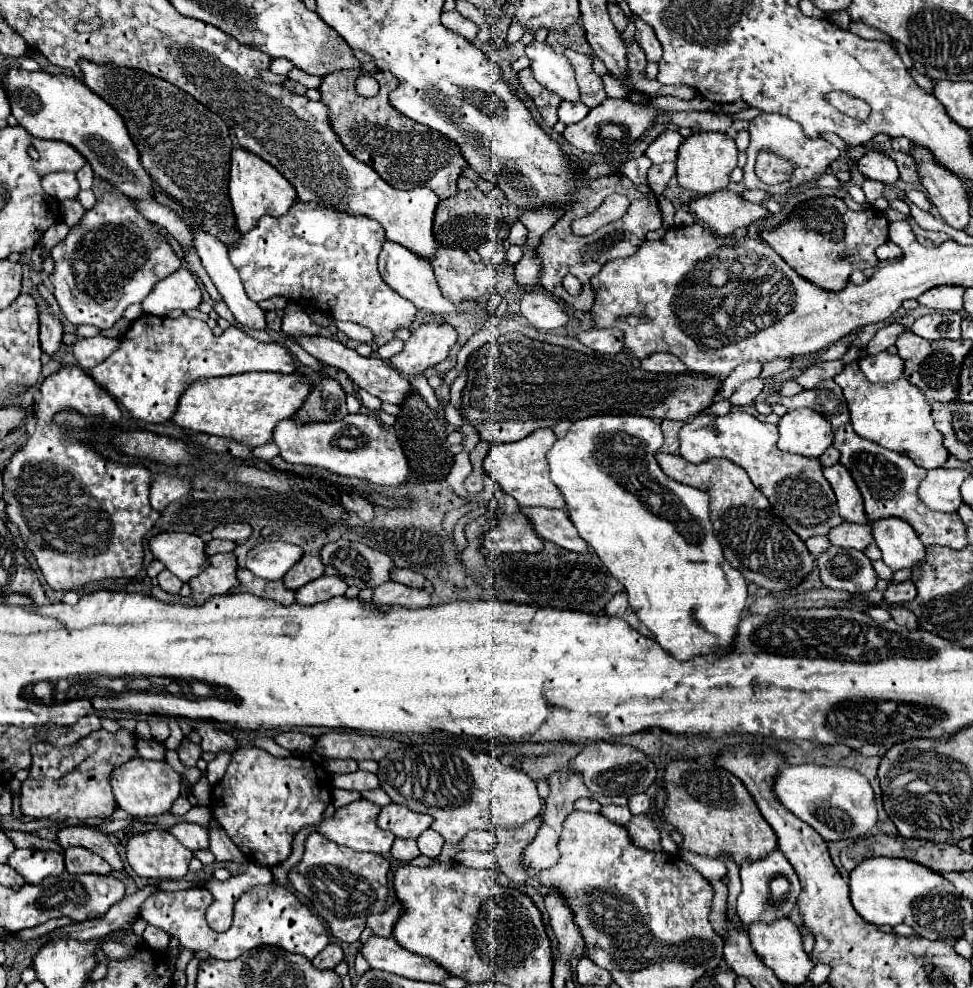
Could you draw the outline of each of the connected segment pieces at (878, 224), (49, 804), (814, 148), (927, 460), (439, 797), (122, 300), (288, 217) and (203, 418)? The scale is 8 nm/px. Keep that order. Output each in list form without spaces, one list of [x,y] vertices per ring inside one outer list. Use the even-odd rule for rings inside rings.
[[[817,196],[811,200],[805,200],[793,208],[789,218],[775,226],[775,228],[759,228],[759,236],[763,242],[767,242],[799,276],[813,282],[815,286],[835,292],[843,290],[847,286],[847,280],[853,270],[867,270],[867,264],[877,264],[877,258],[873,250],[887,242],[887,218],[881,212],[875,210],[851,210],[841,198],[837,196]]]
[[[97,730],[65,748],[53,748],[45,742],[33,744],[31,756],[33,764],[29,768],[29,778],[21,784],[21,812],[31,818],[85,820],[91,816],[111,816],[115,810],[115,798],[111,794],[109,774],[131,756],[135,758],[137,750],[131,732],[119,730],[117,734],[111,734],[107,730]]]
[[[759,114],[757,118],[751,120],[749,134],[751,134],[751,144],[747,148],[747,164],[743,168],[743,172],[745,172],[743,184],[745,184],[745,188],[761,188],[761,190],[765,190],[769,194],[785,194],[791,188],[799,188],[803,184],[813,182],[841,154],[833,144],[829,144],[829,142],[825,142],[821,138],[809,138],[809,136],[805,136],[803,134],[803,128],[797,122],[793,122],[791,118],[781,116],[781,114]],[[763,150],[773,152],[777,156],[783,156],[783,158],[787,158],[793,164],[793,174],[791,174],[791,178],[787,182],[777,184],[777,186],[770,186],[764,184],[757,178],[755,173],[755,160],[757,160],[757,154],[763,152]]]
[[[845,366],[845,370],[833,380],[843,388],[851,412],[853,430],[861,438],[873,440],[883,448],[905,454],[925,470],[945,468],[949,452],[943,446],[943,436],[933,426],[929,402],[923,398],[921,390],[915,390],[915,386],[911,386],[911,382],[907,382],[905,378],[897,378],[889,384],[871,386],[871,382],[863,378],[863,372],[857,366]]]
[[[411,744],[399,748],[379,760],[379,784],[389,794],[395,804],[403,804],[413,812],[433,816],[431,828],[437,830],[447,844],[459,844],[469,830],[497,830],[497,828],[517,828],[531,818],[539,816],[541,798],[537,794],[535,782],[521,770],[513,766],[503,766],[497,758],[487,752],[473,754],[467,748],[449,744]]]
[[[105,194],[97,206],[93,206],[77,226],[73,226],[67,238],[51,250],[55,270],[51,274],[51,284],[55,286],[55,298],[61,306],[63,316],[71,324],[91,324],[99,330],[111,328],[131,304],[141,304],[153,286],[163,278],[171,276],[181,268],[181,260],[173,248],[159,240],[153,232],[151,222],[147,222],[135,206],[131,206],[123,194]]]
[[[295,202],[289,212],[279,218],[263,216],[257,226],[249,230],[231,250],[229,260],[239,270],[247,296],[253,302],[263,302],[273,296],[285,296],[309,308],[321,310],[335,320],[347,320],[367,326],[373,332],[375,344],[381,346],[393,340],[393,330],[401,326],[409,328],[417,314],[417,308],[399,294],[395,294],[379,276],[377,258],[385,240],[387,238],[381,224],[367,216],[323,208],[315,202]]]
[[[299,366],[293,374],[275,372],[249,372],[237,376],[203,378],[189,384],[181,394],[173,422],[185,430],[233,438],[247,446],[267,444],[279,420],[289,418],[303,404],[305,394],[311,390],[311,370]]]

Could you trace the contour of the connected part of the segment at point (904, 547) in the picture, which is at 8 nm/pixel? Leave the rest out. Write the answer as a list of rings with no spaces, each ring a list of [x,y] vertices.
[[[879,518],[871,522],[873,540],[883,552],[883,562],[893,568],[911,568],[925,558],[925,546],[915,530],[901,518]]]

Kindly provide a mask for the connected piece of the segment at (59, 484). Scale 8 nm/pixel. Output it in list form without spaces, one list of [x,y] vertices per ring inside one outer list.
[[[69,366],[69,368],[59,368],[57,372],[53,372],[51,376],[47,376],[39,388],[41,392],[41,400],[37,402],[37,432],[29,438],[29,442],[11,458],[11,462],[5,466],[3,470],[3,500],[7,504],[7,518],[19,528],[21,532],[21,538],[25,542],[25,546],[35,554],[37,558],[37,564],[47,580],[47,584],[53,588],[53,590],[73,590],[73,588],[79,588],[87,582],[95,582],[95,580],[101,580],[101,578],[131,578],[135,576],[139,570],[141,570],[141,562],[143,562],[143,536],[147,534],[147,530],[151,530],[151,526],[155,524],[155,518],[159,518],[159,512],[151,508],[149,504],[149,472],[139,466],[139,464],[109,464],[107,460],[103,460],[95,450],[89,448],[89,444],[85,440],[79,440],[75,438],[79,434],[79,430],[63,430],[59,426],[53,424],[53,416],[63,410],[63,408],[73,408],[85,416],[93,416],[93,414],[101,414],[105,418],[105,424],[115,424],[119,422],[121,418],[121,410],[117,406],[117,402],[89,376],[85,374],[83,370],[79,370],[77,366]]]

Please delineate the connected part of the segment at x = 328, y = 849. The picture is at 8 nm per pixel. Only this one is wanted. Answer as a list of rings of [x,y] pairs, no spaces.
[[[313,832],[305,840],[305,852],[301,862],[289,872],[289,884],[311,902],[311,910],[329,926],[331,934],[341,942],[357,942],[365,918],[369,914],[383,912],[387,900],[387,872],[389,860],[371,852],[355,852],[339,846],[319,832]]]

